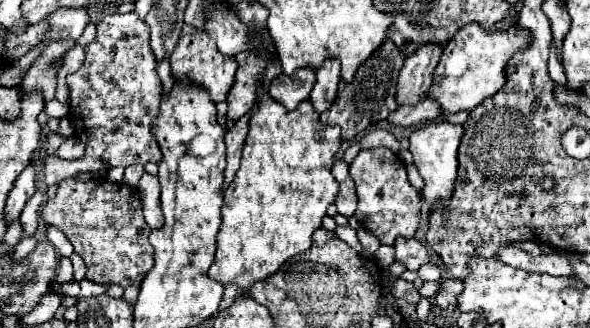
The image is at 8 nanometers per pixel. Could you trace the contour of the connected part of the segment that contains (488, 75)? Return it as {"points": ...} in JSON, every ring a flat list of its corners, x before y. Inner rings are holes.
{"points":[[476,23,466,25,444,47,428,97,436,99,446,115,474,109,504,85,504,65,508,65,508,59,524,49,524,45,528,45,528,33,524,33,520,25,510,25,506,29,484,29]]}

